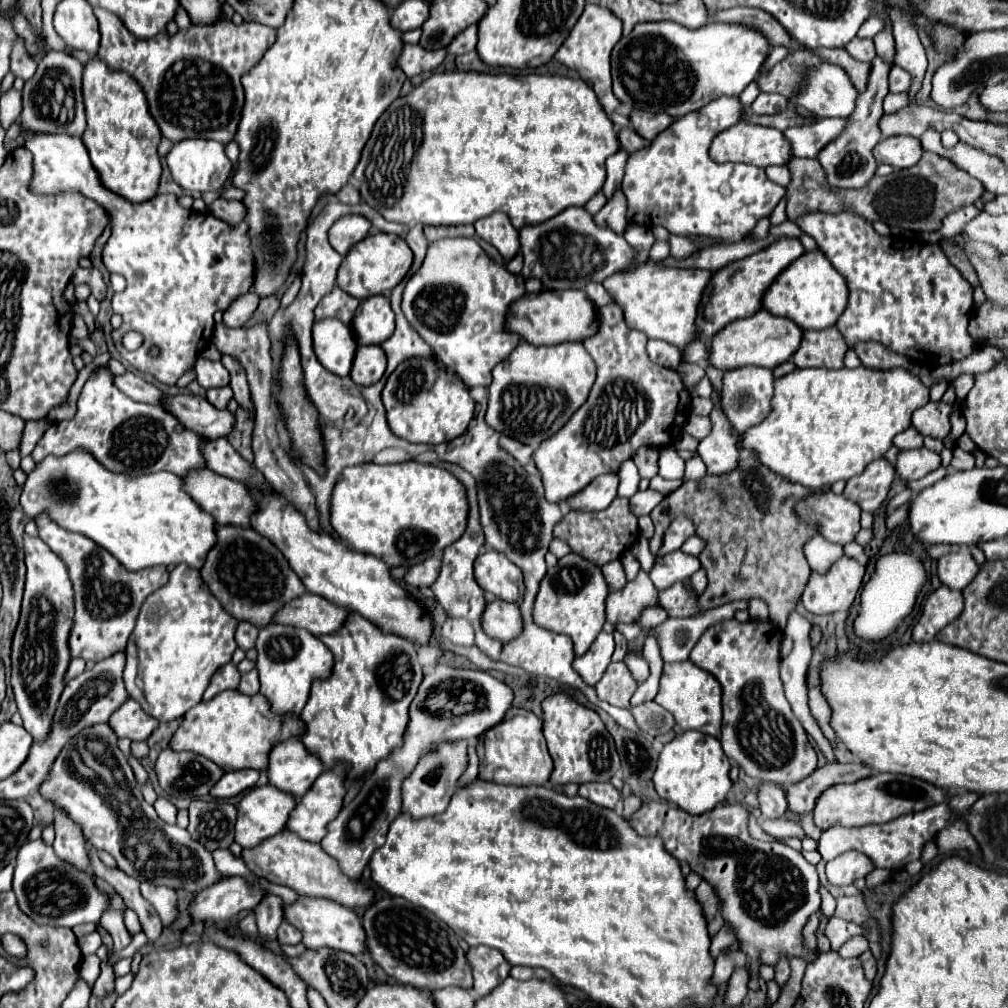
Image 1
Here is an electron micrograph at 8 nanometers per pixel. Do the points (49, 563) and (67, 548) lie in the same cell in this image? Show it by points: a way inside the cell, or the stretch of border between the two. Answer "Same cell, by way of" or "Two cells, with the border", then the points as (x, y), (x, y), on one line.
Two cells, with the border (38, 537), (64, 562), (69, 573), (70, 585), (73, 587), (74, 616), (68, 641)

